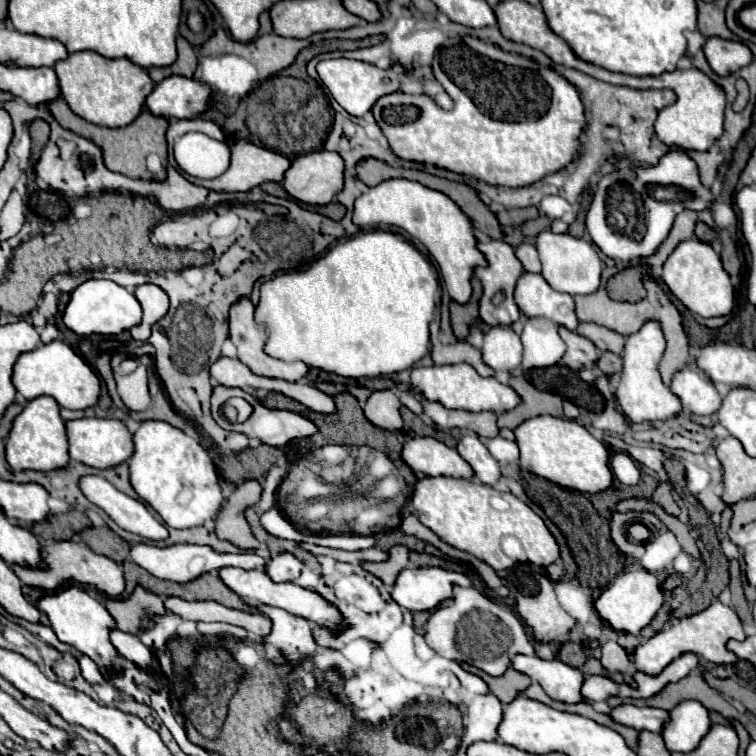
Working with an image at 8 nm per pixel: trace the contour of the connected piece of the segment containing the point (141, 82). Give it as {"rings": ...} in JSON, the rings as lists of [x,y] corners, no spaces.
{"rings":[[[73,52],[67,60],[57,62],[53,68],[59,78],[61,96],[69,108],[83,120],[97,126],[117,128],[131,124],[139,116],[147,94],[153,90],[147,70],[139,68],[127,58],[111,60],[97,52]]]}

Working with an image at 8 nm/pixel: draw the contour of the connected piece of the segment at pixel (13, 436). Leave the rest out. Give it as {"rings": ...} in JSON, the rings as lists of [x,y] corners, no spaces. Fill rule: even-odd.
{"rings":[[[39,396],[27,402],[23,412],[13,420],[5,440],[5,456],[13,470],[55,470],[69,464],[65,422],[59,416],[59,404],[51,396]]]}

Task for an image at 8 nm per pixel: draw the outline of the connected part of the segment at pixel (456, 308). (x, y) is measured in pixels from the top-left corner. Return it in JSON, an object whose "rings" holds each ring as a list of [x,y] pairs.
{"rings":[[[475,276],[471,278],[471,286],[473,286],[473,296],[467,304],[457,304],[457,302],[449,304],[451,328],[453,328],[453,332],[459,340],[465,340],[469,336],[469,322],[477,322],[481,326],[477,304],[479,304],[479,298],[483,294],[483,288],[481,288],[481,282]]]}

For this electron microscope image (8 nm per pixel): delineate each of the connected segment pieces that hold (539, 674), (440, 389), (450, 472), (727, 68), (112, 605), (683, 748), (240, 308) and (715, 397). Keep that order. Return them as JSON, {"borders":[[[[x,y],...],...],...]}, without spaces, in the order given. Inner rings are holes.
{"borders":[[[[537,654],[533,656],[511,656],[511,666],[531,680],[539,682],[547,696],[561,702],[581,702],[579,688],[583,684],[583,674],[577,668],[563,664],[559,658],[541,660]]],[[[449,364],[449,366],[421,366],[411,370],[411,384],[419,390],[429,402],[439,402],[445,408],[461,408],[469,412],[491,410],[495,414],[511,410],[519,404],[519,398],[513,388],[499,384],[495,378],[479,376],[469,364]]],[[[413,436],[403,444],[401,458],[413,472],[423,472],[425,476],[453,476],[453,478],[473,476],[471,466],[459,456],[459,452],[435,438]]],[[[711,36],[705,40],[703,46],[705,58],[713,72],[717,76],[729,76],[737,72],[739,68],[751,64],[753,54],[743,42],[733,42],[733,40],[723,40],[717,36]]],[[[135,586],[135,590],[123,600],[107,598],[105,608],[117,622],[119,630],[135,634],[141,630],[141,620],[145,620],[147,614],[163,614],[163,598],[143,586]]],[[[683,700],[669,710],[669,720],[663,724],[661,736],[669,752],[691,752],[711,726],[709,712],[697,700]]],[[[241,296],[229,310],[229,338],[231,342],[237,346],[237,356],[243,364],[247,364],[255,374],[259,376],[269,376],[269,378],[283,378],[283,380],[289,380],[289,382],[297,382],[301,380],[309,366],[303,364],[303,362],[283,362],[283,360],[275,360],[271,356],[267,356],[263,352],[263,344],[265,344],[265,338],[267,338],[267,332],[263,328],[263,324],[257,324],[255,318],[253,318],[253,312],[255,312],[255,306],[251,304],[251,300],[247,296]]],[[[689,368],[675,372],[671,392],[681,400],[683,412],[689,414],[711,416],[721,406],[721,394],[715,390],[713,382],[705,374],[699,374]]]]}

